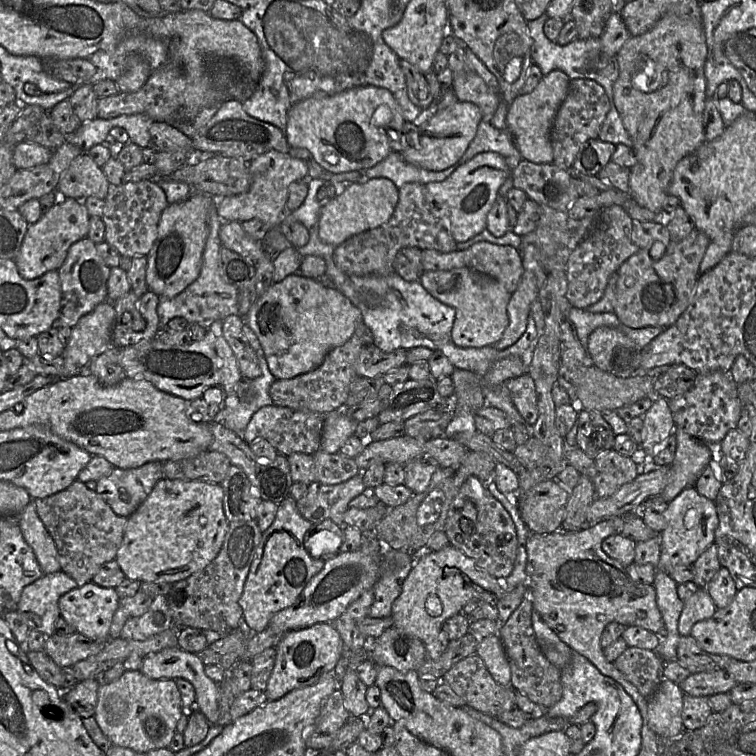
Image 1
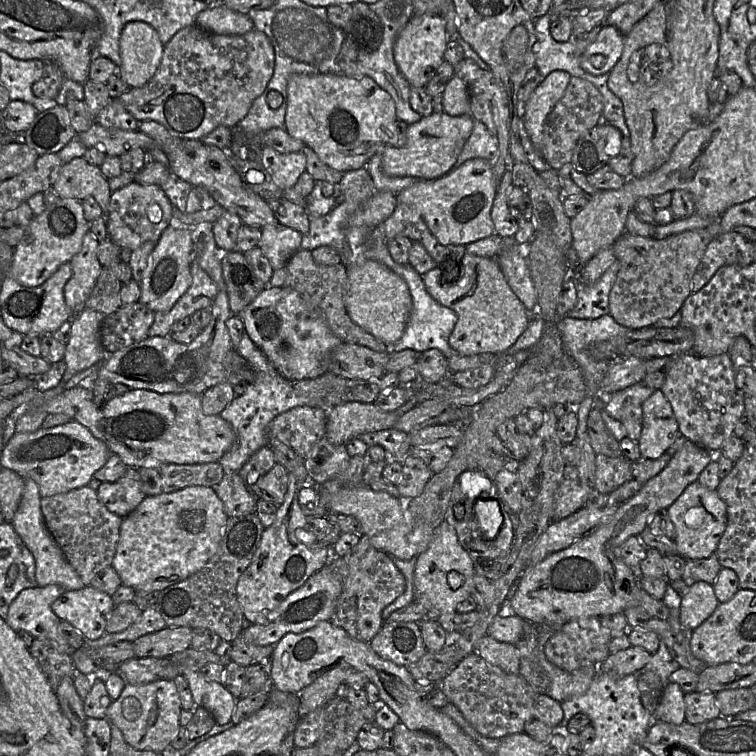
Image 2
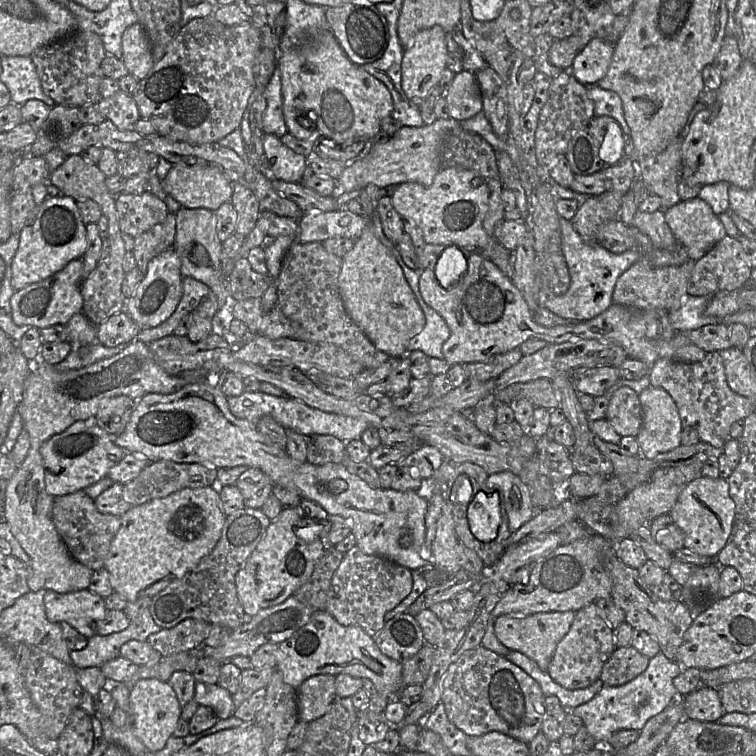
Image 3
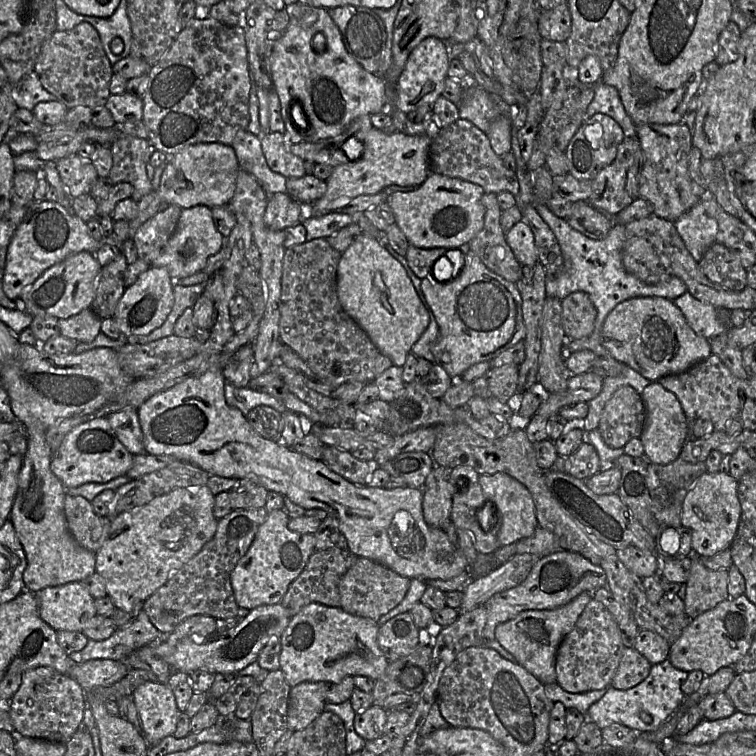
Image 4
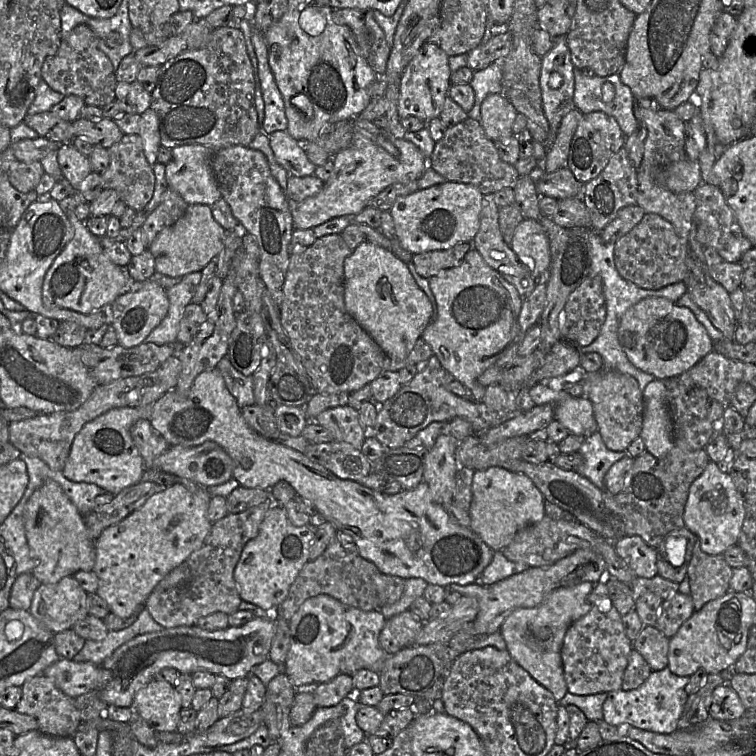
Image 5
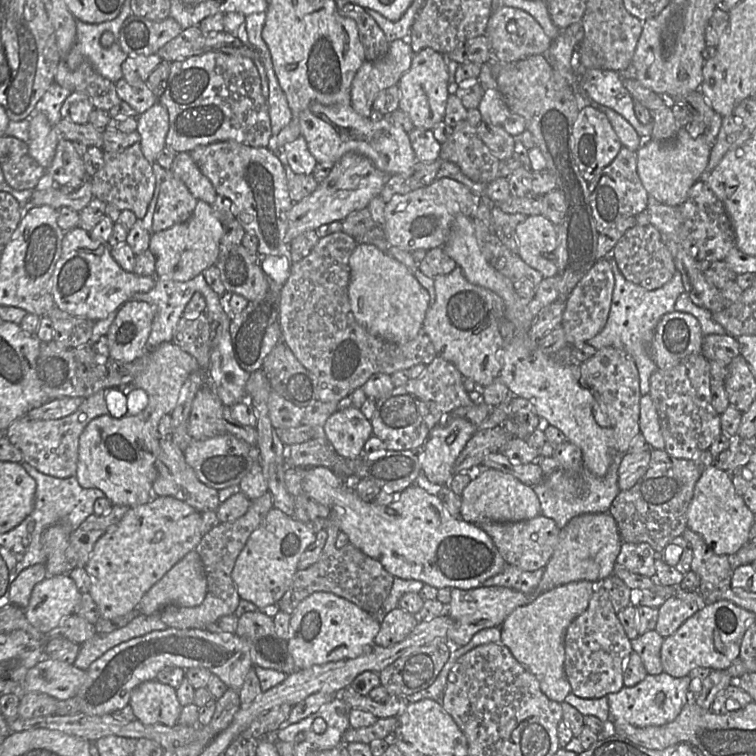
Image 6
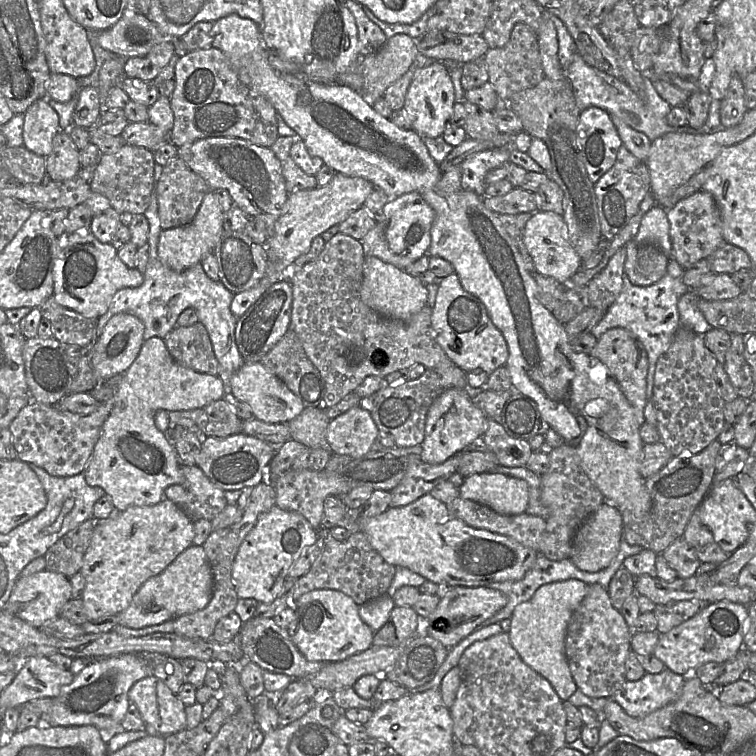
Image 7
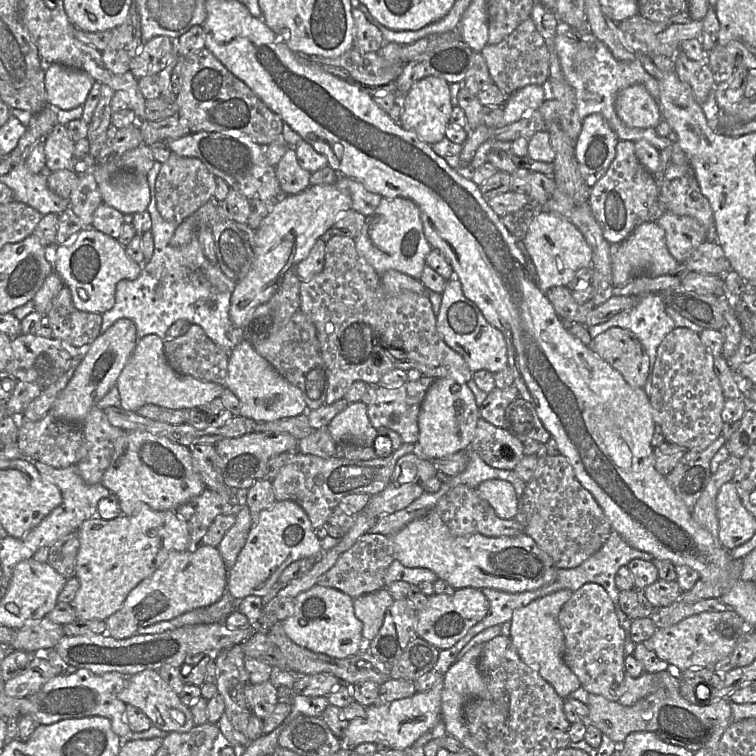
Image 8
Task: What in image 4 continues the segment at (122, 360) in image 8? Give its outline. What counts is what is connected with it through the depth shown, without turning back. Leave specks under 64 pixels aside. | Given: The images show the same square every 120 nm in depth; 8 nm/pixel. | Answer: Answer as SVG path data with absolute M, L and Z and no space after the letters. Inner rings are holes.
M150 266L134 284L126 288L113 318L122 334L128 337L128 343L137 343L139 336L148 335L164 323L174 305L174 284L175 280L165 267Z

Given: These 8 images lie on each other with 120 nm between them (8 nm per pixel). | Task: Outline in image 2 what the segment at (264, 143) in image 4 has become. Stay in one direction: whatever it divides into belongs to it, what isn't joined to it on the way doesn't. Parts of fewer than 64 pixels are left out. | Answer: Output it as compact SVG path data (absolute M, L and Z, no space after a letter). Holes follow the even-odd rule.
M265 146L259 154L259 161L270 173L273 182L282 188L290 188L295 185L301 173L306 171L306 156L302 151L281 153L272 147Z

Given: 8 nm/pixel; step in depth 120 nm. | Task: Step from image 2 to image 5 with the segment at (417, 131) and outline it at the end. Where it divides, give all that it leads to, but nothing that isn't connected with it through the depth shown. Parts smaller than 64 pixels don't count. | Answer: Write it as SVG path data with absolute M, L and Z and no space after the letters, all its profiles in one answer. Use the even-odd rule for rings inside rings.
M361 118L351 121L354 128L352 142L332 157L333 170L323 188L300 203L291 203L294 229L310 229L336 217L354 216L386 187L418 180L428 167L428 160L412 142L389 134L388 138L399 150L399 156L394 157L376 143L376 139L383 136L383 130L372 121Z

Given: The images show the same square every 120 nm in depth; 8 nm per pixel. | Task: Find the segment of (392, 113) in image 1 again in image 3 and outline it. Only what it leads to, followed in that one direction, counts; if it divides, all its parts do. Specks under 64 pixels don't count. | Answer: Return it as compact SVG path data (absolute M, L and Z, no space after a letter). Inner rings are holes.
M330 27L329 31L320 34L315 41L279 55L277 64L281 74L282 111L288 133L299 140L312 140L316 136L318 145L321 141L331 140L339 147L351 147L349 151L355 154L354 159L362 156L365 149L361 142L375 137L381 130L380 121L393 111L387 87L350 61ZM304 116L313 120L312 127L306 128L301 124L300 120Z

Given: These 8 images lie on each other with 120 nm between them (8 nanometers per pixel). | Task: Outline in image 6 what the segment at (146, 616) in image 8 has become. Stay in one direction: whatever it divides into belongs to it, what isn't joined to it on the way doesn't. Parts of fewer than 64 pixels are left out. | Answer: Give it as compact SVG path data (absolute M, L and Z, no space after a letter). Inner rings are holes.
M192 550L144 594L137 609L141 614L153 615L168 605L195 607L203 602L206 592L204 566Z

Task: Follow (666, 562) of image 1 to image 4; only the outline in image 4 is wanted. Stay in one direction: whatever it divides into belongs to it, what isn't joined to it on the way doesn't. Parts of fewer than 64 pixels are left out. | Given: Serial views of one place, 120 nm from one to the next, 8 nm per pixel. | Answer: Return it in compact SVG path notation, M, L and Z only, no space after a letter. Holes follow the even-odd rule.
M705 472L688 491L682 504L681 526L691 531L692 554L711 557L730 548L741 517L737 487L738 481L728 473Z

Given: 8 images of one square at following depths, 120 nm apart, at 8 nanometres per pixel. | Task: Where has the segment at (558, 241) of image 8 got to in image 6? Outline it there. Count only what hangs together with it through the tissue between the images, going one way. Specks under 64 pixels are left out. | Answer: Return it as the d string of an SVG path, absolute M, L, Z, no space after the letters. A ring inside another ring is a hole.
M543 215L527 216L516 227L518 256L544 278L555 277L557 226Z

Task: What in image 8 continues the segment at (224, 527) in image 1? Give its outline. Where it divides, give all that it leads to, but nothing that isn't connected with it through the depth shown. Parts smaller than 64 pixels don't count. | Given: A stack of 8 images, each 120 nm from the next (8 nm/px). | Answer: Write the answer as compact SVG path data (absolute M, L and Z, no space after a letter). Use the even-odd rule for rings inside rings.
M142 502L138 503L138 512L134 515L120 514L112 520L95 516L85 520L77 533L80 547L76 557L75 577L80 582L80 588L70 604L80 620L105 621L120 609L132 589L154 573L171 552L186 551L189 543L189 528L175 511L156 511Z

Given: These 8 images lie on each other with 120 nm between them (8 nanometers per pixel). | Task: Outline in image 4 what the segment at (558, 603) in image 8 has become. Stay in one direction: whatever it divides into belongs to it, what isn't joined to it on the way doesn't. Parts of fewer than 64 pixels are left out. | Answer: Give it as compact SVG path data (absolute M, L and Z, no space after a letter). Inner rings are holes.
M582 592L569 603L552 610L528 610L518 614L514 619L500 623L495 630L496 640L542 684L556 683L555 669L557 650L563 639L574 628L577 620L593 593Z

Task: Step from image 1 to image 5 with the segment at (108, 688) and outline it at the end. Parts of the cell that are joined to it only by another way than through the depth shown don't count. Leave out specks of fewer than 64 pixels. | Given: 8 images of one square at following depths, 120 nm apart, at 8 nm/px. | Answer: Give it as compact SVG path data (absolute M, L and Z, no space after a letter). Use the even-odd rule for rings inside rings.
M153 680L136 693L133 709L156 732L174 732L180 720L181 697L173 685Z

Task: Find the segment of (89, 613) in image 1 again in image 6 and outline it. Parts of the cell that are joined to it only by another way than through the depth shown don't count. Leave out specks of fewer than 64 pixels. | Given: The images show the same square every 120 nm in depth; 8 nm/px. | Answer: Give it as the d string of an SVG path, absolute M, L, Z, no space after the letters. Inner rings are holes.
M69 575L48 576L33 588L24 615L43 634L55 634L61 622L75 613L81 596Z

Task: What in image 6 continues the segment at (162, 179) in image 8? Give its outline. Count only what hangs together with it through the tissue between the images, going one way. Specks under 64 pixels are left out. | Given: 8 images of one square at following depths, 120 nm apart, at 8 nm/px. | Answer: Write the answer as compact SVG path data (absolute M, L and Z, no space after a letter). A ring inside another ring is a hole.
M171 169L167 170L153 213L152 233L187 221L197 201L183 181Z

